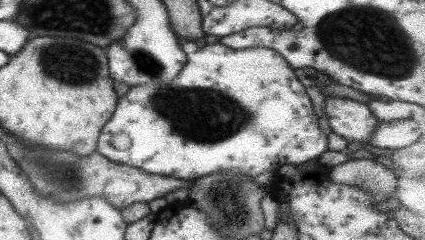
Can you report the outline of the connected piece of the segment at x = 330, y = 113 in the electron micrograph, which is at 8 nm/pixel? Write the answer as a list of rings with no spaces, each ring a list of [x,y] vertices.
[[[325,99],[324,114],[331,132],[347,143],[360,142],[367,146],[371,133],[378,124],[366,104],[348,99]]]

